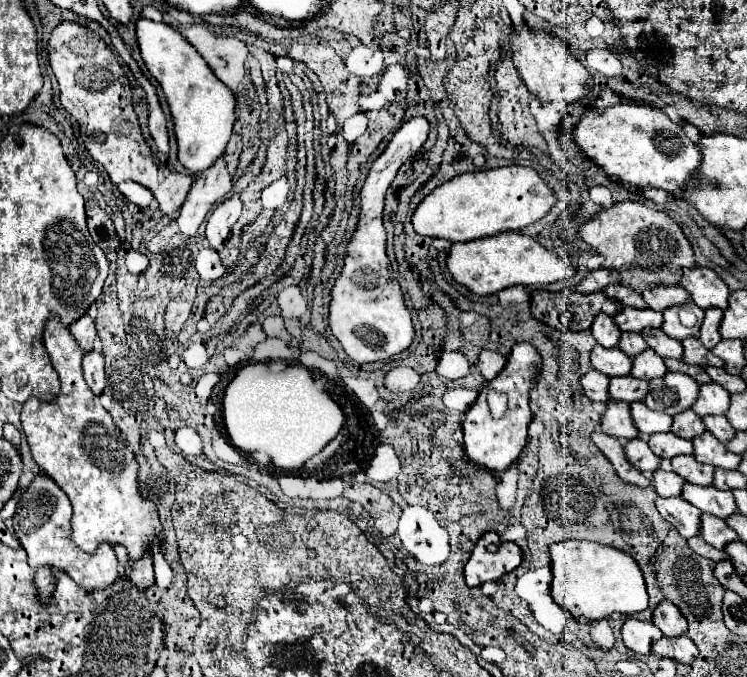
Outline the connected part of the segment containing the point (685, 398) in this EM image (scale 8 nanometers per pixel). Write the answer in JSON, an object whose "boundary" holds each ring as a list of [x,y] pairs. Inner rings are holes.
{"boundary":[[[666,373],[648,381],[646,405],[652,411],[662,411],[666,415],[676,415],[694,405],[698,399],[698,383],[684,373]]]}

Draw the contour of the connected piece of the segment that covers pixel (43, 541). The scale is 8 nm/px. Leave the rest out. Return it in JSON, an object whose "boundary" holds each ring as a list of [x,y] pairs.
{"boundary":[[[38,475],[30,483],[30,487],[24,491],[22,501],[18,503],[18,509],[14,515],[14,535],[18,537],[24,551],[28,553],[30,567],[36,571],[38,579],[34,579],[34,587],[36,587],[38,601],[42,605],[50,603],[52,593],[56,589],[56,581],[46,579],[50,575],[52,567],[68,573],[72,577],[72,581],[76,581],[88,593],[92,593],[96,589],[106,589],[118,579],[118,559],[114,555],[114,549],[108,543],[102,543],[94,555],[80,551],[80,547],[76,547],[70,539],[70,533],[72,533],[70,519],[72,519],[70,499],[48,475]]]}

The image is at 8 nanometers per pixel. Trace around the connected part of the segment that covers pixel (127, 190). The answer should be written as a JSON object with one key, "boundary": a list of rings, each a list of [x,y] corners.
{"boundary":[[[120,183],[120,185],[118,185],[118,191],[120,191],[128,201],[132,201],[132,203],[138,205],[138,207],[148,207],[150,201],[154,199],[152,191],[144,189],[144,187],[138,185],[138,183]]]}

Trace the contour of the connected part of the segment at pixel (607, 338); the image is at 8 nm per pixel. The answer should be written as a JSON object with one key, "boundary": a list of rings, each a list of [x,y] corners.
{"boundary":[[[598,315],[598,317],[594,319],[590,331],[592,331],[594,339],[596,339],[600,345],[608,347],[608,349],[614,347],[614,345],[618,343],[618,339],[620,339],[620,329],[616,327],[614,319],[608,317],[608,315]]]}

